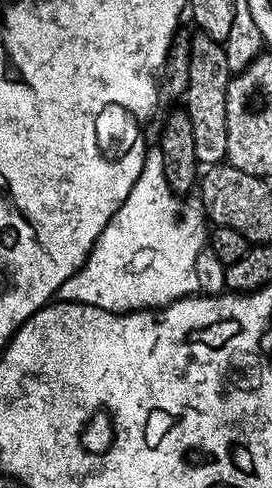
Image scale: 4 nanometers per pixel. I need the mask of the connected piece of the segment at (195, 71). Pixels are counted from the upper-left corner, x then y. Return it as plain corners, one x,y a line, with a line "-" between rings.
196,31
191,38
189,54
189,86
185,97
185,109
193,124
194,153
198,163
203,166
221,164
226,161
229,150
229,138
225,126
225,94
233,73
229,70
229,62
225,62
225,50
220,41
209,38
205,33

